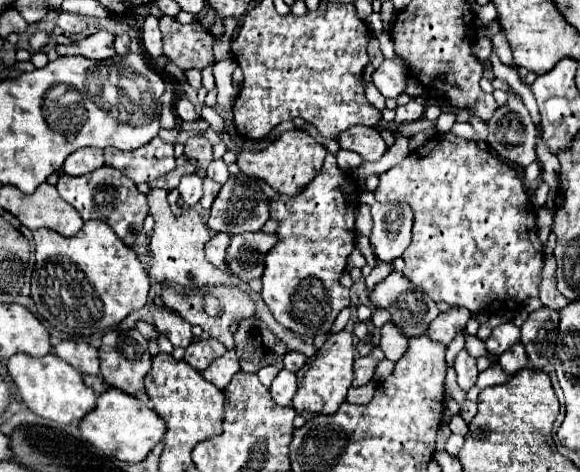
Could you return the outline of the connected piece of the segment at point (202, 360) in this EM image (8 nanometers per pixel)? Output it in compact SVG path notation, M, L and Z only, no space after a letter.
M207 339L207 341L195 341L185 349L185 361L197 369L197 371L205 371L205 367L215 361L217 357L221 357L225 353L225 345L219 343L217 339Z

